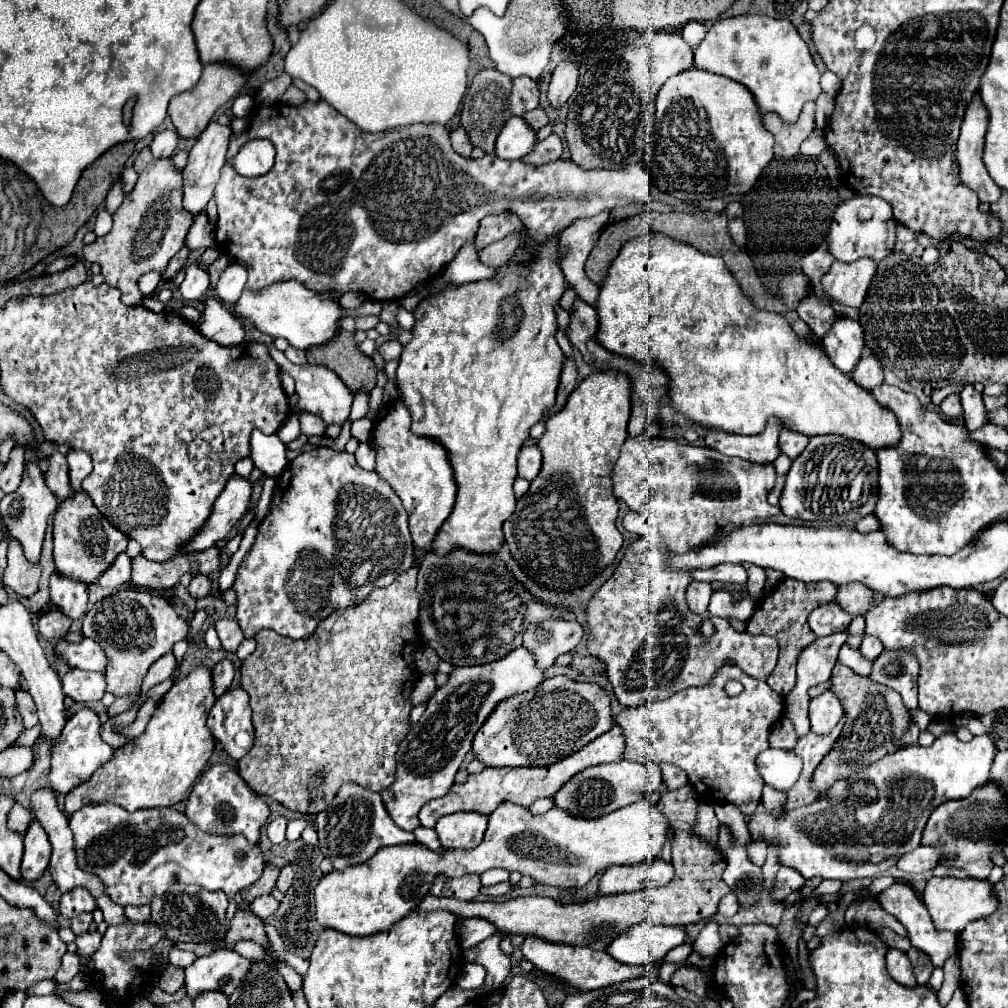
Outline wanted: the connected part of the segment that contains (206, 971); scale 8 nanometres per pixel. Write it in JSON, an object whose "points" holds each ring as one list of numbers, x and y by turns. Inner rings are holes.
{"points":[[215,950,209,956,201,956,193,966,185,970,187,996,193,1000,203,992,233,994,249,970,249,960,233,950]]}

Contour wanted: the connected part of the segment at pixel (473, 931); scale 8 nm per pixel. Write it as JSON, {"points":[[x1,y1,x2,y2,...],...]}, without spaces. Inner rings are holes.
{"points":[[465,918,465,920,459,920,459,926,457,926,457,932,459,932,459,942,461,942,461,948,467,950,467,946,475,946,475,942,483,942,485,938,493,936,497,930,493,924,481,920,481,918]]}

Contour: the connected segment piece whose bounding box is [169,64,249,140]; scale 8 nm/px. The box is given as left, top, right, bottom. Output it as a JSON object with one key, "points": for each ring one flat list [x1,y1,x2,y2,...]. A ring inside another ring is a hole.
{"points":[[207,64,203,68,203,74,197,82,197,86,193,86,193,90,187,90,183,94,177,94,171,102,169,102,169,116,171,122,179,134,179,138,191,140,197,138,209,124,211,116,217,112,219,106,223,106,227,100,231,100,241,86,245,84,249,74,243,74,239,70,235,70,233,66,221,66,221,64]]}

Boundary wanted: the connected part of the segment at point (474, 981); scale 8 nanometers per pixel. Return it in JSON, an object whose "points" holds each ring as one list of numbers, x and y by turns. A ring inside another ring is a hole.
{"points":[[465,964,463,976,457,980,457,986,463,990,473,990,483,986,485,982,485,968,481,964]]}

